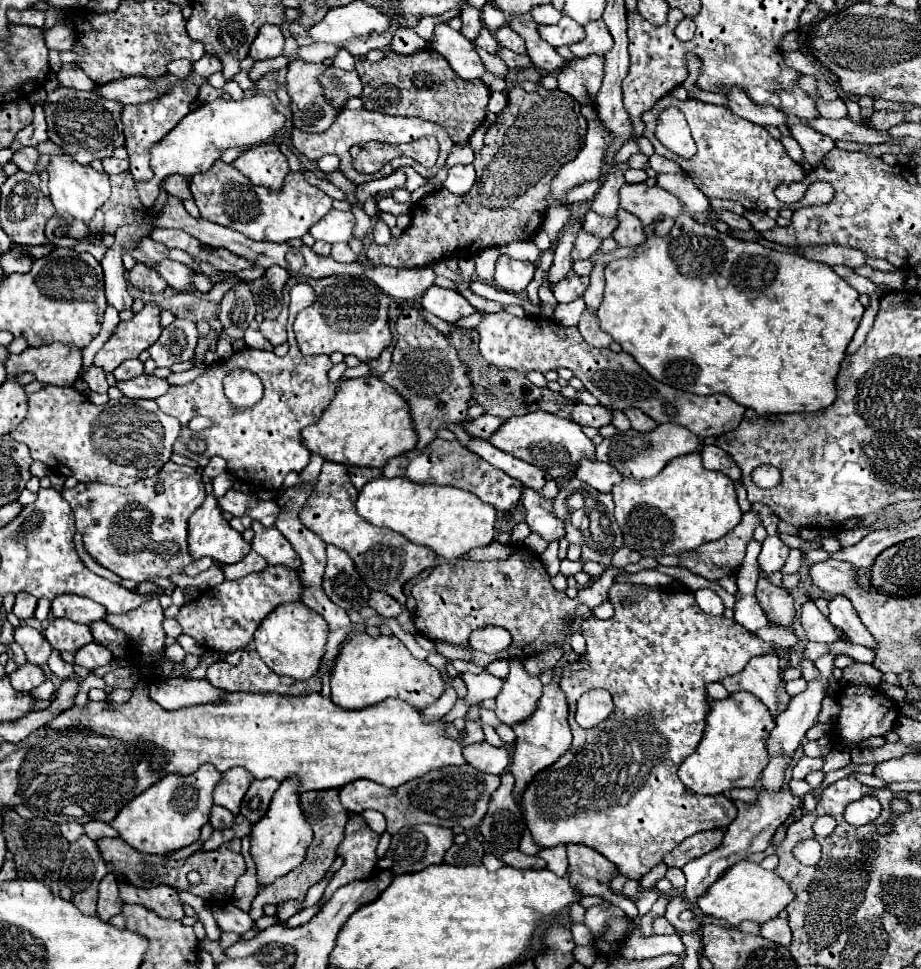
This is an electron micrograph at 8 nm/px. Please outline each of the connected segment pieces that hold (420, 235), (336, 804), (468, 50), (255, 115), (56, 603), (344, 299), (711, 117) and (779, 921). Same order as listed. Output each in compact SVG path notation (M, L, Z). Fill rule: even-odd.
M532 68L520 70L516 74L516 86L508 94L510 104L504 108L502 120L488 128L484 136L484 148L476 152L476 158L474 158L476 184L470 188L470 192L464 196L456 196L456 194L450 194L448 190L436 190L420 198L412 206L410 226L398 238L392 238L384 246L372 242L366 248L366 258L374 266L384 264L384 266L394 266L394 268L422 268L422 266L430 266L434 262L446 260L450 256L472 258L484 248L502 246L516 240L520 242L532 240L540 232L544 214L548 208L548 202L546 202L548 184L552 182L552 176L556 176L560 166L576 158L576 152L580 152L580 148L584 146L584 134L588 130L588 124L580 114L580 104L572 96L564 92L550 92L550 90L544 90L542 86L538 88L538 92L528 94L518 86L520 80L538 82L540 78L542 76Z
M312 790L312 792L302 792L300 794L300 808L302 808L308 824L314 830L314 840L308 846L308 852L306 852L304 862L296 870L292 870L290 874L286 874L282 880L276 880L276 884L272 884L272 886L266 886L264 890L260 888L258 896L252 902L252 910L250 910L252 920L258 920L262 916L262 908L266 904L276 904L278 906L278 904L282 904L286 900L300 900L302 902L306 898L308 888L324 878L324 874L328 872L328 868L332 866L332 862L336 858L336 848L340 846L340 840L344 840L344 826L346 826L350 814L340 804L338 790Z
M446 24L436 26L434 38L436 40L432 44L432 50L440 52L460 78L464 80L482 78L482 74L486 72L484 64L468 38L464 38L458 30L452 30Z
M256 94L244 100L224 100L218 98L214 102L202 104L198 110L186 114L164 140L156 142L150 148L150 168L154 172L152 180L136 182L136 194L142 206L150 208L156 202L160 182L170 174L180 174L184 178L192 178L194 174L206 172L212 164L222 156L224 150L232 146L256 146L268 142L282 126L286 118L274 110L274 104L268 96Z
M62 594L52 600L54 618L68 618L78 624L92 624L106 616L104 608L94 600L76 594Z
M292 276L286 286L288 290L292 284L306 282L316 292L316 302L302 310L296 316L294 332L300 346L300 352L306 356L318 356L318 354L332 354L342 352L354 354L358 360L368 362L376 360L384 348L392 342L392 332L388 324L388 308L390 298L368 278L364 276L326 276L326 278L308 278L308 276Z
M672 94L660 98L656 106L642 116L644 122L644 138L648 138L656 150L656 154L670 158L682 166L686 174L694 180L694 184L712 200L712 198L722 198L722 200L736 200L740 202L746 210L758 210L766 212L768 208L788 208L774 196L774 188L786 180L800 182L804 180L804 170L800 164L796 164L780 144L780 140L772 138L762 126L756 126L744 118L734 116L728 108L724 106L714 106L714 104L704 104L700 100L676 100ZM668 106L676 106L686 114L692 138L696 142L696 154L690 160L680 158L678 154L670 152L668 148L660 148L660 140L654 136L654 120L658 112L662 112Z
M774 918L766 924L762 924L760 936L764 936L766 940L772 940L776 944L782 944L782 946L790 946L790 942L792 942L792 932L790 932L786 918Z

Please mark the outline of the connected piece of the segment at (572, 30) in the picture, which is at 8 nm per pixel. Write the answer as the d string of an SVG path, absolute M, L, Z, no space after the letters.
M562 16L560 22L554 24L554 26L540 26L538 34L542 36L542 40L546 40L554 48L564 46L564 44L570 46L570 44L580 42L584 38L584 26L576 24L568 16Z

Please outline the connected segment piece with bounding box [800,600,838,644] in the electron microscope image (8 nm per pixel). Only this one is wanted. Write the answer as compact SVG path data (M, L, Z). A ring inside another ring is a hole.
M808 600L802 606L802 614L800 614L800 622L806 630L806 638L812 642L834 642L838 638L838 634L834 632L836 626L830 624L826 620L826 616L822 616L822 612L816 608L816 604L812 600Z

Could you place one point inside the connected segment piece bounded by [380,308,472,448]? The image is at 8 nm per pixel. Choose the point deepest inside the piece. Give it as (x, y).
(426, 370)

